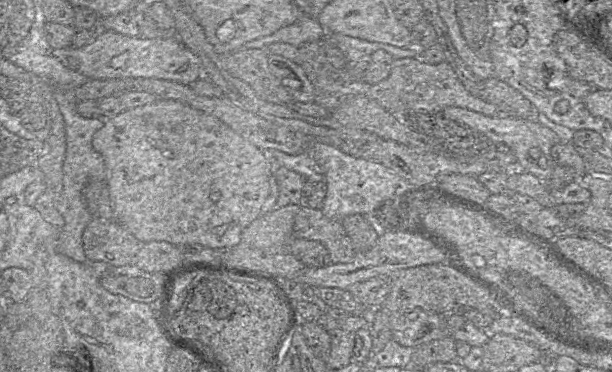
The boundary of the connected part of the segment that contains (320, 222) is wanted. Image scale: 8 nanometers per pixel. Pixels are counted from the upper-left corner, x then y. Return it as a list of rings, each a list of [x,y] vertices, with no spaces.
[[[305,204],[301,206],[295,217],[293,238],[318,241],[323,244],[329,252],[331,264],[350,263],[356,255],[351,240],[346,234],[341,221],[328,219],[322,214],[321,210],[312,209]]]

